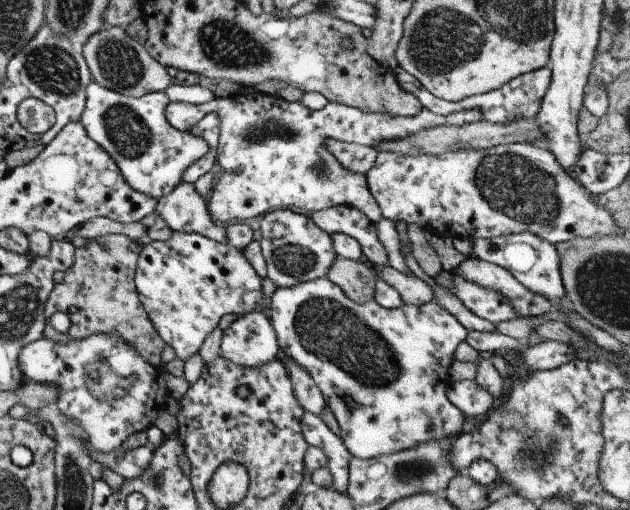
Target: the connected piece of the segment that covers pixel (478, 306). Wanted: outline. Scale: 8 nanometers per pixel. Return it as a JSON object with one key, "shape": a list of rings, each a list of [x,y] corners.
{"shape":[[[453,270],[453,285],[450,291],[464,303],[464,305],[478,317],[496,324],[500,321],[508,321],[519,316],[516,315],[510,302],[494,290],[480,287],[474,282],[466,281]]]}

